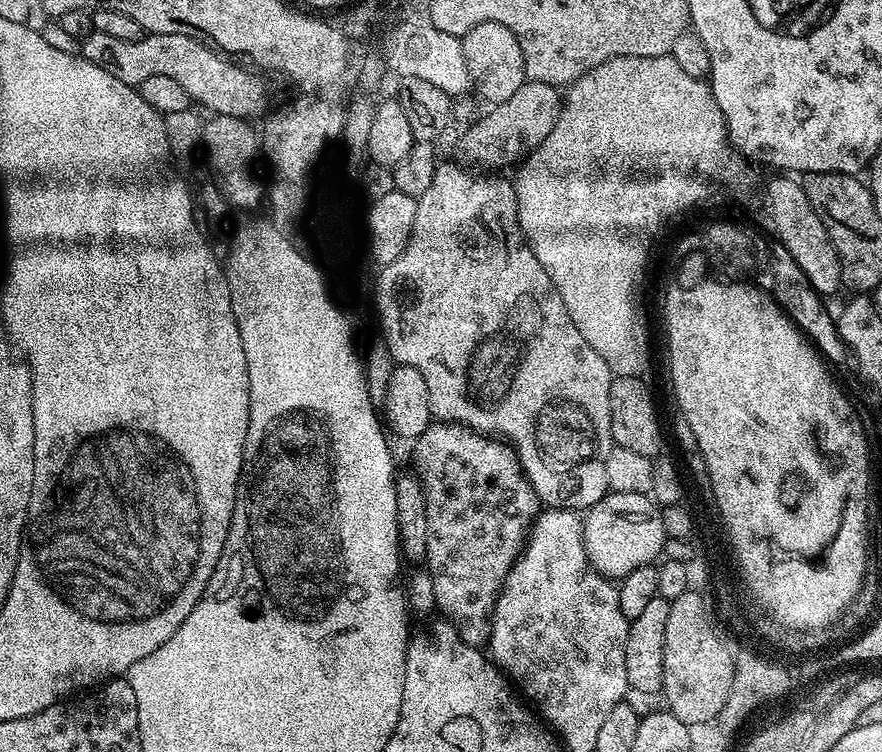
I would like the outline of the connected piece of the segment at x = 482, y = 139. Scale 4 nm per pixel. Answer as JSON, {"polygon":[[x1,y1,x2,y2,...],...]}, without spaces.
{"polygon":[[528,80,518,86,514,98,506,98,506,102,491,105,482,120,465,130,460,140,465,158,481,164,484,170,504,170,500,168,523,161,529,152,547,138,550,130,554,130,561,107,562,92,557,85]]}

